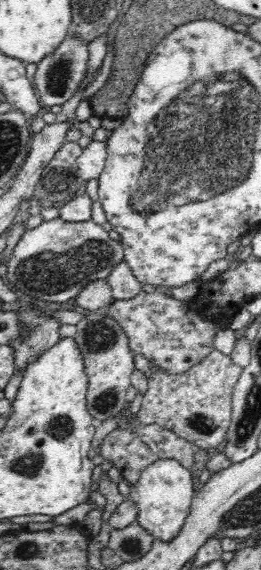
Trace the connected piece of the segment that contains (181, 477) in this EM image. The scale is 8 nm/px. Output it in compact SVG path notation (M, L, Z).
M159 459L140 474L129 496L138 508L138 524L145 528L155 540L171 542L181 532L189 517L194 492L193 476L187 467L175 459Z

